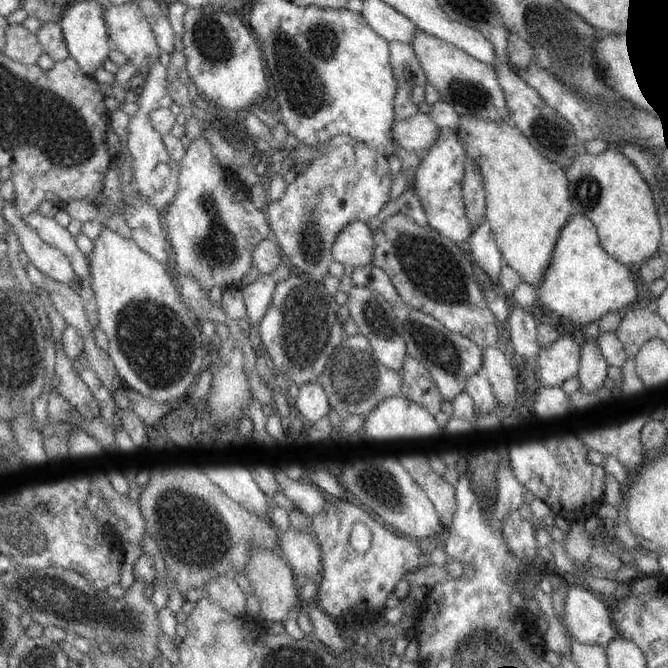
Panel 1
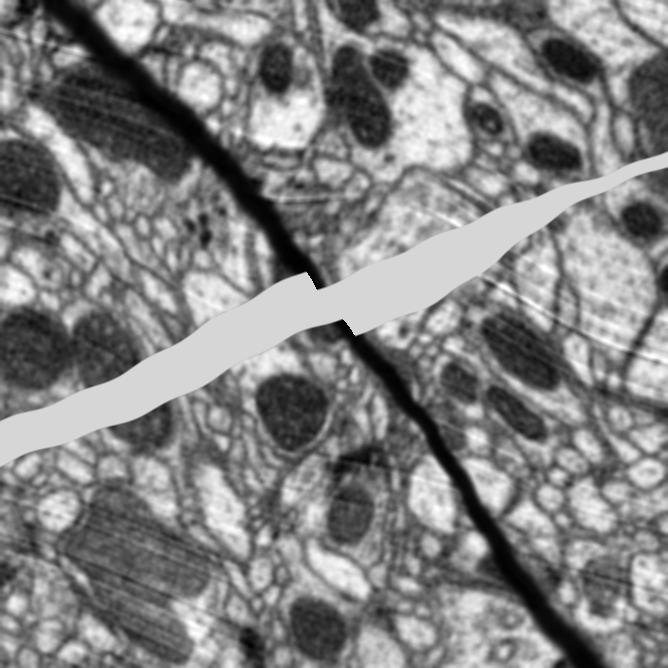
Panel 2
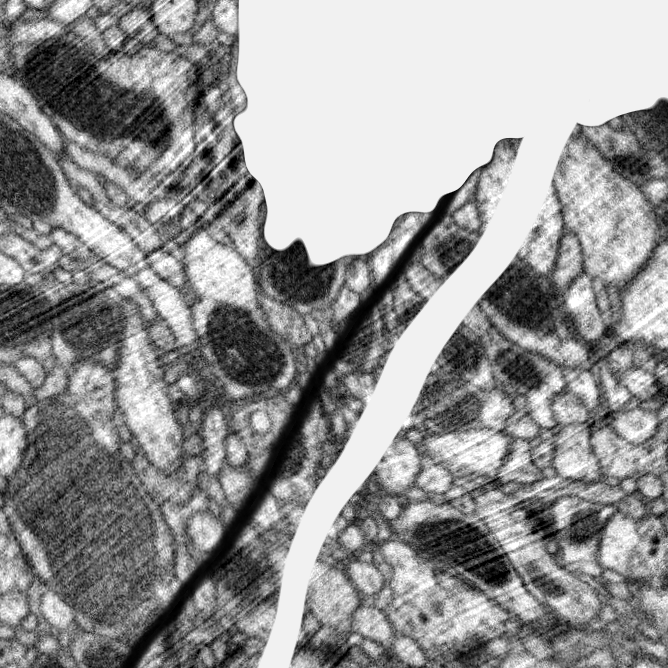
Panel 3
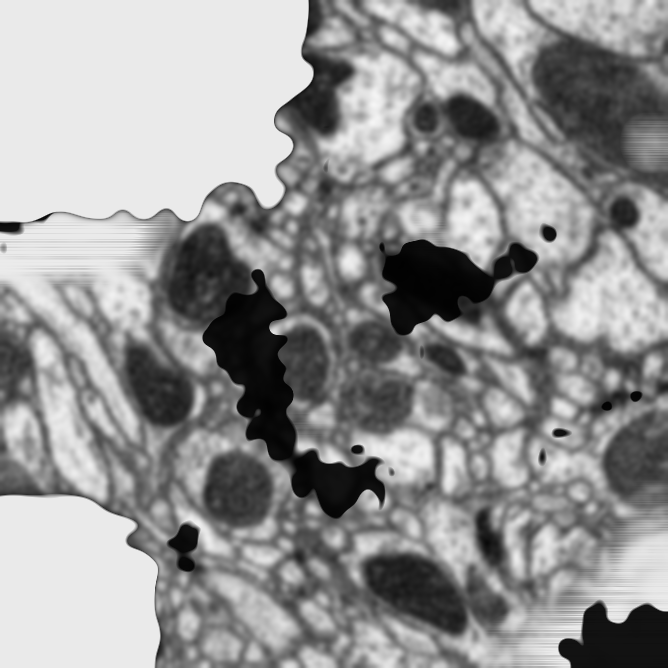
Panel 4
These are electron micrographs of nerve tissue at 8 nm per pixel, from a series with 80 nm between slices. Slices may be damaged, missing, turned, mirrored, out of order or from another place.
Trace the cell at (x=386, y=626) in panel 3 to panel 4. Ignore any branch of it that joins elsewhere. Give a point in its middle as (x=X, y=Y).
(x=321, y=666)

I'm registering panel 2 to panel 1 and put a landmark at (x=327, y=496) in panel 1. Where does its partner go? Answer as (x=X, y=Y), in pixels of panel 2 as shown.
(x=462, y=586)

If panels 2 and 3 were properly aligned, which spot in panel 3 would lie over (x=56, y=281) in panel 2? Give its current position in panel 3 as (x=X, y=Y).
(x=47, y=268)

